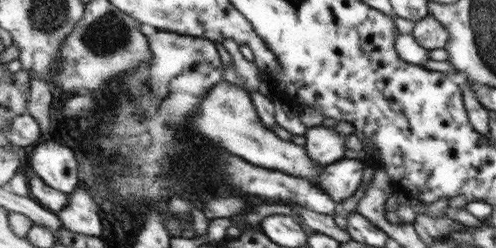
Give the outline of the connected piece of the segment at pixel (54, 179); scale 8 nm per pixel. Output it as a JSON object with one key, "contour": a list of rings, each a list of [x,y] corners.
{"contour":[[[47,141],[32,153],[32,168],[49,186],[73,194],[79,188],[79,160],[69,146]]]}

